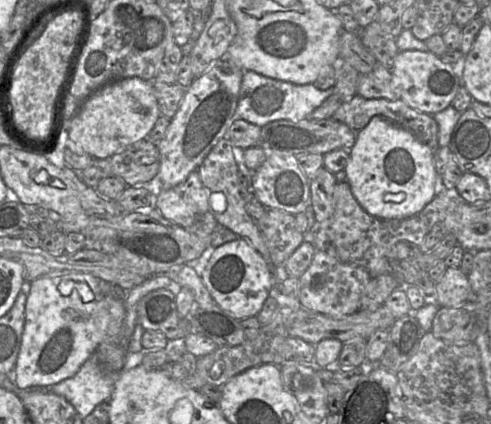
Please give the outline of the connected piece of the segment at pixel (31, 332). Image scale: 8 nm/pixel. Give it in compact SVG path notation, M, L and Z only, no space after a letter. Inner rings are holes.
M52 271L31 282L25 305L21 345L15 366L16 384L19 388L47 387L78 372L83 363L96 352L107 331L110 316L106 295L111 293L111 289L121 288L103 283L100 278L83 271ZM80 283L87 284L94 293L92 302L86 304L80 299L77 290L77 285Z

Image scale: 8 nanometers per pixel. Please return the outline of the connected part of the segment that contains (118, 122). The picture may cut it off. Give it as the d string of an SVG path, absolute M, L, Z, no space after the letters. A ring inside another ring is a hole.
M139 77L118 79L101 86L83 102L78 113L70 121L68 136L92 158L111 158L135 142L148 138L160 115L153 81Z

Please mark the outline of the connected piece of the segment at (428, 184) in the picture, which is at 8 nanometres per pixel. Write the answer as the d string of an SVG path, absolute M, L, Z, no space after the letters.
M374 116L356 134L345 171L353 196L376 218L391 220L414 216L436 196L433 151L408 131L380 116Z

